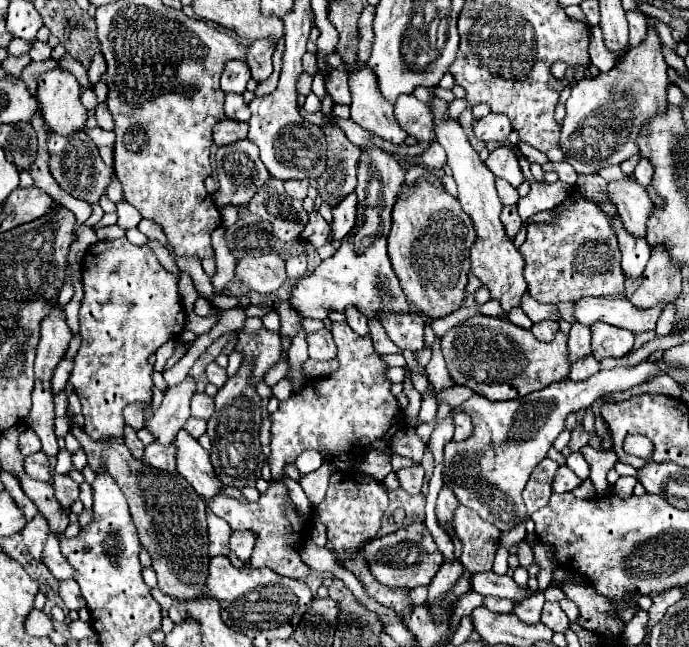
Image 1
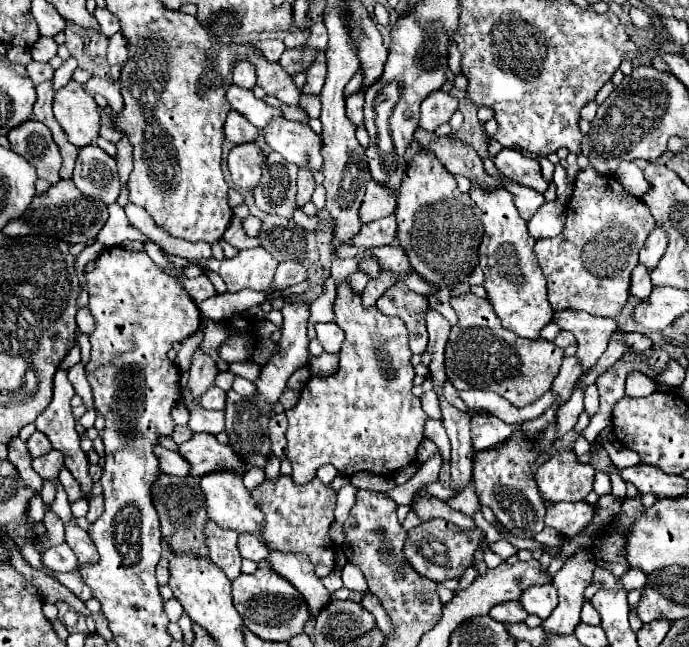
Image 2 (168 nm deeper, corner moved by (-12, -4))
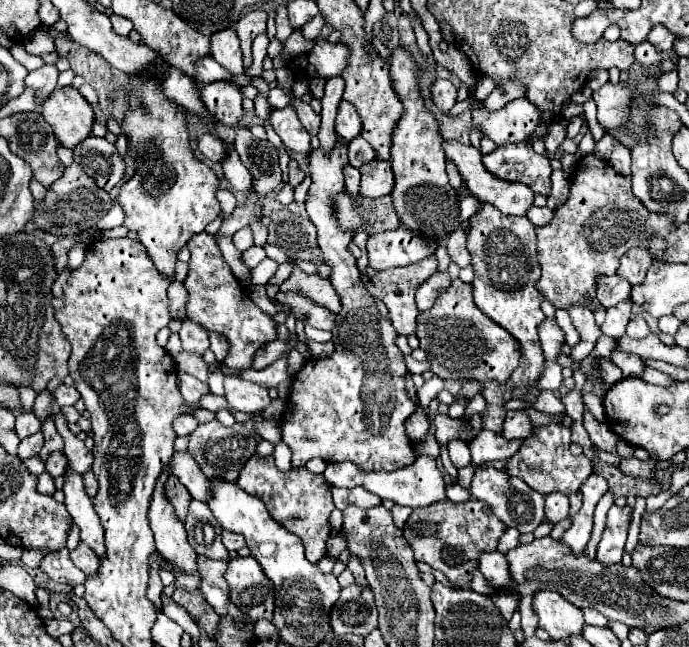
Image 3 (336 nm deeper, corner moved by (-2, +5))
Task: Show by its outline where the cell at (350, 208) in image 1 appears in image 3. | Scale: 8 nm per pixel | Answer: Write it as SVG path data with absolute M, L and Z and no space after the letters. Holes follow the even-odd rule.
M374 159L360 167L362 181L360 181L360 193L364 197L382 197L392 193L394 189L394 173L390 161Z

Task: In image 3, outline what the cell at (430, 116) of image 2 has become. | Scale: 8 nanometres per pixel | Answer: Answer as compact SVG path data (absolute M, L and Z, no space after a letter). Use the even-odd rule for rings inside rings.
M436 79L432 87L432 99L438 105L438 109L450 111L456 105L456 97L458 97L458 87L452 81Z

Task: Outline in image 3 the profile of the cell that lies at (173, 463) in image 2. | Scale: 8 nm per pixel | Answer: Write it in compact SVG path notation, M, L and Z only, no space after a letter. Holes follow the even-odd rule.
M174 453L172 465L174 465L172 473L182 481L182 485L186 485L190 495L194 499L206 503L210 499L210 479L200 471L200 467L192 459L192 455Z

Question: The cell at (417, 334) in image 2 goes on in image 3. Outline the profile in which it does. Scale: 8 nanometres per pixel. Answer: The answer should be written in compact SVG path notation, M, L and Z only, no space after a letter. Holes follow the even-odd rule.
M434 255L422 259L422 261L416 261L416 263L410 263L406 267L398 267L398 269L386 269L382 273L374 273L374 269L370 267L364 267L360 269L360 281L364 283L366 291L384 301L384 305L388 307L388 317L394 325L394 329L400 333L400 335L412 335L416 331L416 315L418 315L418 307L416 307L416 301L414 301L414 293L418 289L418 285L422 285L438 267L438 259Z

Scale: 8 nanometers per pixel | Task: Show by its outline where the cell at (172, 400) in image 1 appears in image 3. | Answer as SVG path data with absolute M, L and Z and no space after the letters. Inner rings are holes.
M188 317L182 321L180 339L182 339L184 351L194 351L194 353L204 355L204 351L210 347L208 329L204 329L202 325L198 325L196 321L192 321L192 319L188 319Z

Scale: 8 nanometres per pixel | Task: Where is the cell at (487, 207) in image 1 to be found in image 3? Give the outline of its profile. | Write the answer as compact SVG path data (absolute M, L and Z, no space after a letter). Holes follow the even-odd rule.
M484 203L484 207L470 219L468 253L472 255L474 267L474 303L484 315L504 327L520 343L522 351L520 365L506 383L500 385L498 381L488 381L482 389L488 405L488 409L480 413L482 427L500 435L506 419L504 403L514 397L512 391L536 389L536 381L544 371L544 353L538 337L538 325L544 321L544 313L540 309L544 297L536 289L540 277L540 265L536 261L536 227L528 221L528 217L508 217L498 213L494 205Z

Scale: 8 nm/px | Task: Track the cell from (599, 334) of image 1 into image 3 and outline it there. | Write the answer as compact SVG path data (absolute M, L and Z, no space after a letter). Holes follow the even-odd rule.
M642 317L632 319L632 321L628 323L628 327L626 327L626 335L628 335L628 337L642 339L642 337L646 337L648 333L650 333L650 327L648 327L648 323L646 323Z

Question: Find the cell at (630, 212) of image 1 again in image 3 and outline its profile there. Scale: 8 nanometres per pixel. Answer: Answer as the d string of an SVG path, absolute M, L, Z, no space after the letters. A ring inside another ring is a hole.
M630 249L628 253L624 253L624 257L620 259L620 267L618 267L618 275L626 281L630 281L630 285L638 285L644 281L648 267L652 265L652 257L646 249Z

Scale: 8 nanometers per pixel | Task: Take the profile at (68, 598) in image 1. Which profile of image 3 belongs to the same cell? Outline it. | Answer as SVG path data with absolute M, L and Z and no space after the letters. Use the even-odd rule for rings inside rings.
M58 549L54 553L48 553L42 563L40 563L40 569L52 579L52 581L58 581L58 583L66 583L66 585L80 585L86 581L86 575L70 561L68 557L68 549Z

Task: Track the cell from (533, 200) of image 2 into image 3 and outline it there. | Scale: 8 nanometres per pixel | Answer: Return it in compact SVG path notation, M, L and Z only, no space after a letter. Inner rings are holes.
M444 141L444 153L448 159L452 159L466 183L466 187L470 189L470 193L478 199L482 199L484 203L494 205L498 211L502 211L504 215L526 215L526 211L532 207L534 203L534 193L520 183L508 183L502 181L498 177L494 177L492 173L488 173L488 169L482 165L482 155L478 149L474 149L472 145L464 145L460 141Z

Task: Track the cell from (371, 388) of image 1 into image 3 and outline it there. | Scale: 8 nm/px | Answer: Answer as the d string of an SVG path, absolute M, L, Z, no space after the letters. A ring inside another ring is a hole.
M342 139L342 145L336 143L334 151L326 157L320 149L310 153L310 175L312 175L312 187L306 197L306 211L312 223L318 229L318 243L324 253L326 263L332 267L330 281L338 295L342 297L342 311L336 315L336 325L332 329L334 333L334 345L336 351L328 359L308 359L306 365L298 375L292 379L292 393L288 399L288 411L282 417L282 433L284 433L284 443L292 449L292 465L294 467L304 467L308 459L320 457L326 463L334 461L354 461L360 465L364 471L396 471L406 465L412 465L416 461L414 457L414 445L404 433L404 421L414 413L416 403L408 397L406 385L404 385L404 375L408 373L404 365L404 355L396 347L396 337L394 327L388 319L386 305L378 301L376 297L370 297L370 293L364 289L356 259L348 251L348 243L352 241L350 231L342 231L336 215L334 215L334 201L332 195L344 191L344 165L348 163L348 149L346 141Z

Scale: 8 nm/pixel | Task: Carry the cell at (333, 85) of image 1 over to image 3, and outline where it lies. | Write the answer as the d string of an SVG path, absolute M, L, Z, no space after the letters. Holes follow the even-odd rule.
M342 101L338 107L338 117L336 117L336 133L344 137L346 141L352 141L354 137L360 135L360 131L362 131L362 121L354 105L350 105L348 101Z

